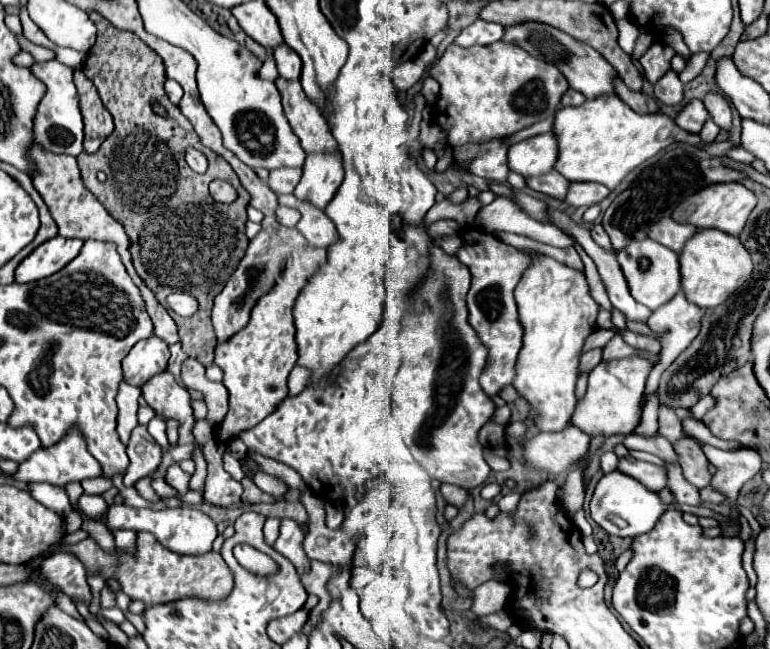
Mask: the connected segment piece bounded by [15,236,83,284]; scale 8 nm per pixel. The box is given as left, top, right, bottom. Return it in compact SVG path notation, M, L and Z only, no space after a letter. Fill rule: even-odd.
M51 238L37 246L25 260L15 268L15 282L35 282L47 278L61 268L65 268L83 248L83 242L77 238Z

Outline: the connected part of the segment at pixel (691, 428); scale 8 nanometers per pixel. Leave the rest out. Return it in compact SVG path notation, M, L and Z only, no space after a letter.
M687 418L682 421L682 424L684 431L688 435L708 443L716 448L726 451L735 451L744 448L736 441L725 441L715 437L702 421L698 421L693 418Z

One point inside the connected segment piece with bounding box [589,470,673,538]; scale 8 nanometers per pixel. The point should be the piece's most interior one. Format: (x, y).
(615, 493)

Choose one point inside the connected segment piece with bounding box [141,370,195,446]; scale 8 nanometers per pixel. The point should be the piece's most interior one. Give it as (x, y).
(163, 393)

